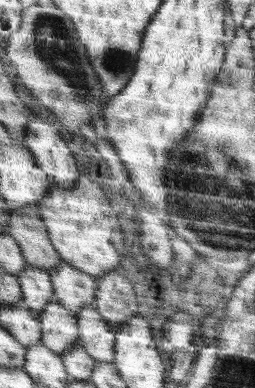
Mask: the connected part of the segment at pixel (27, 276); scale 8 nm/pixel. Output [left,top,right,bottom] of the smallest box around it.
[18,265,57,318]

